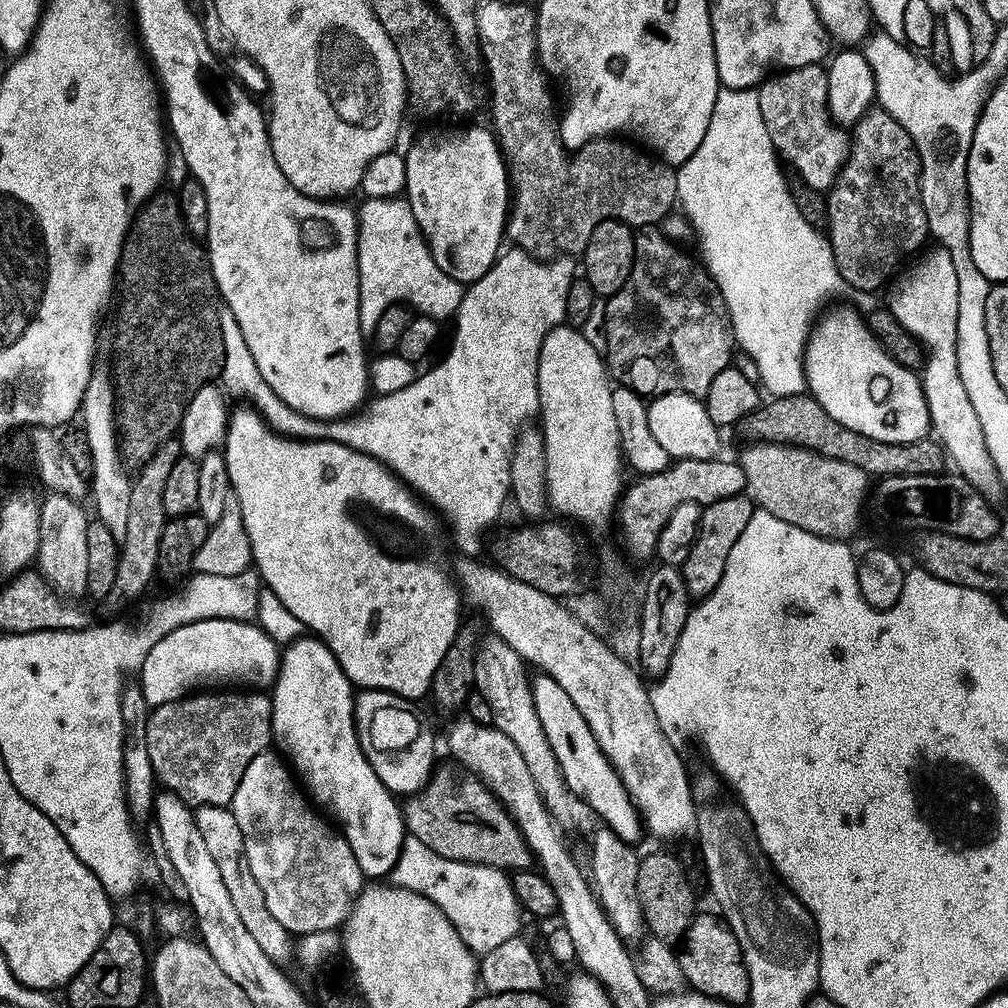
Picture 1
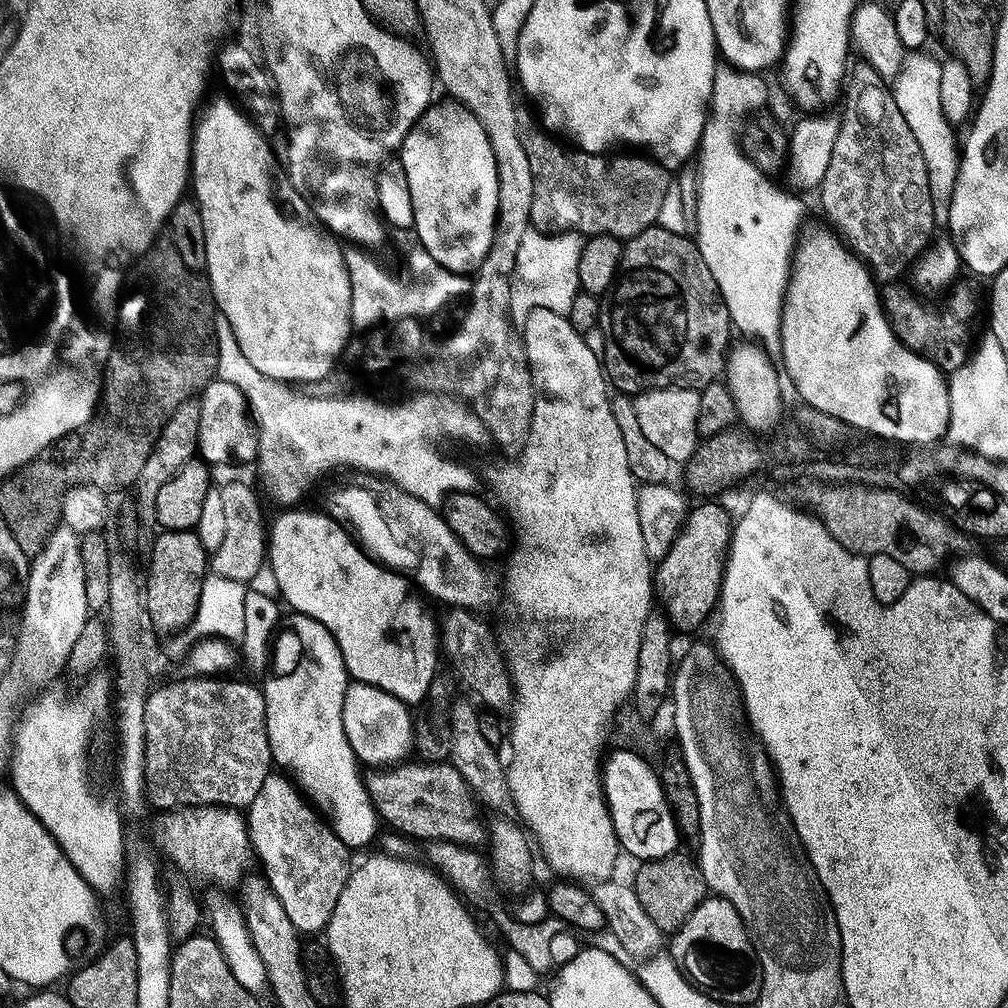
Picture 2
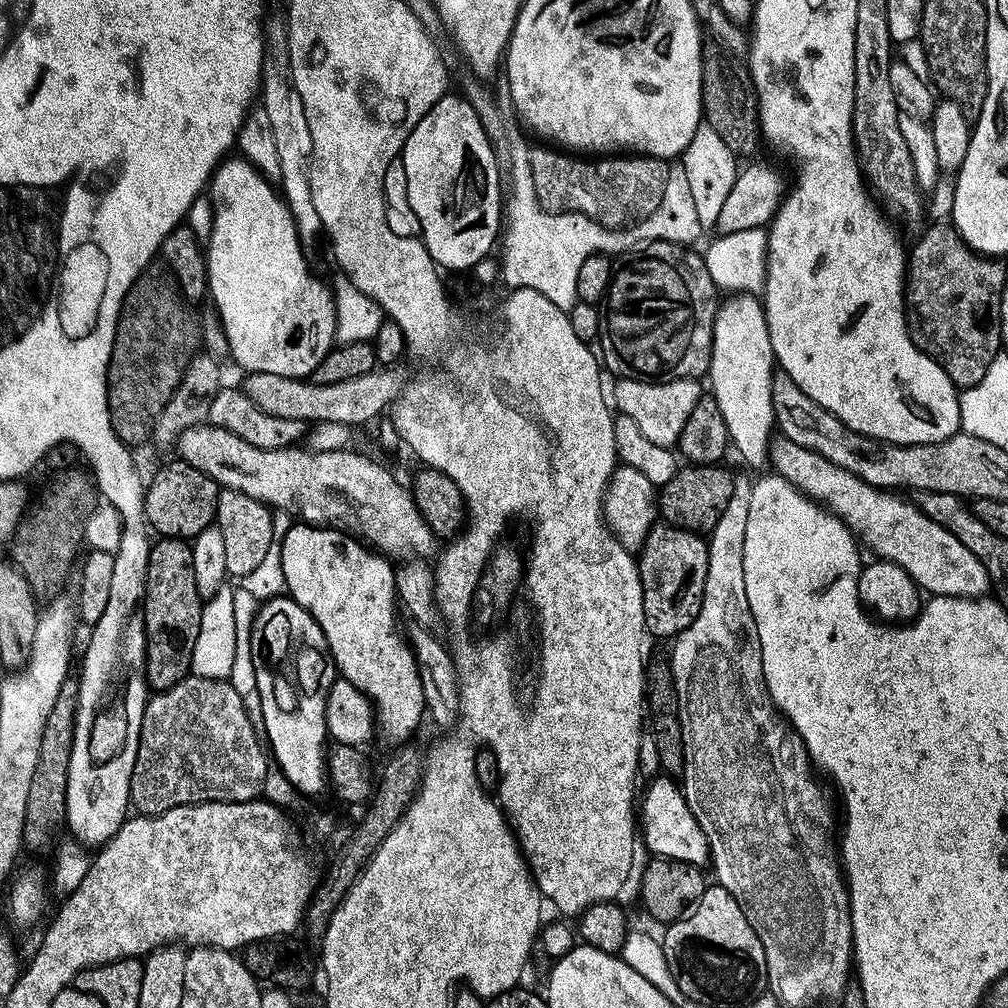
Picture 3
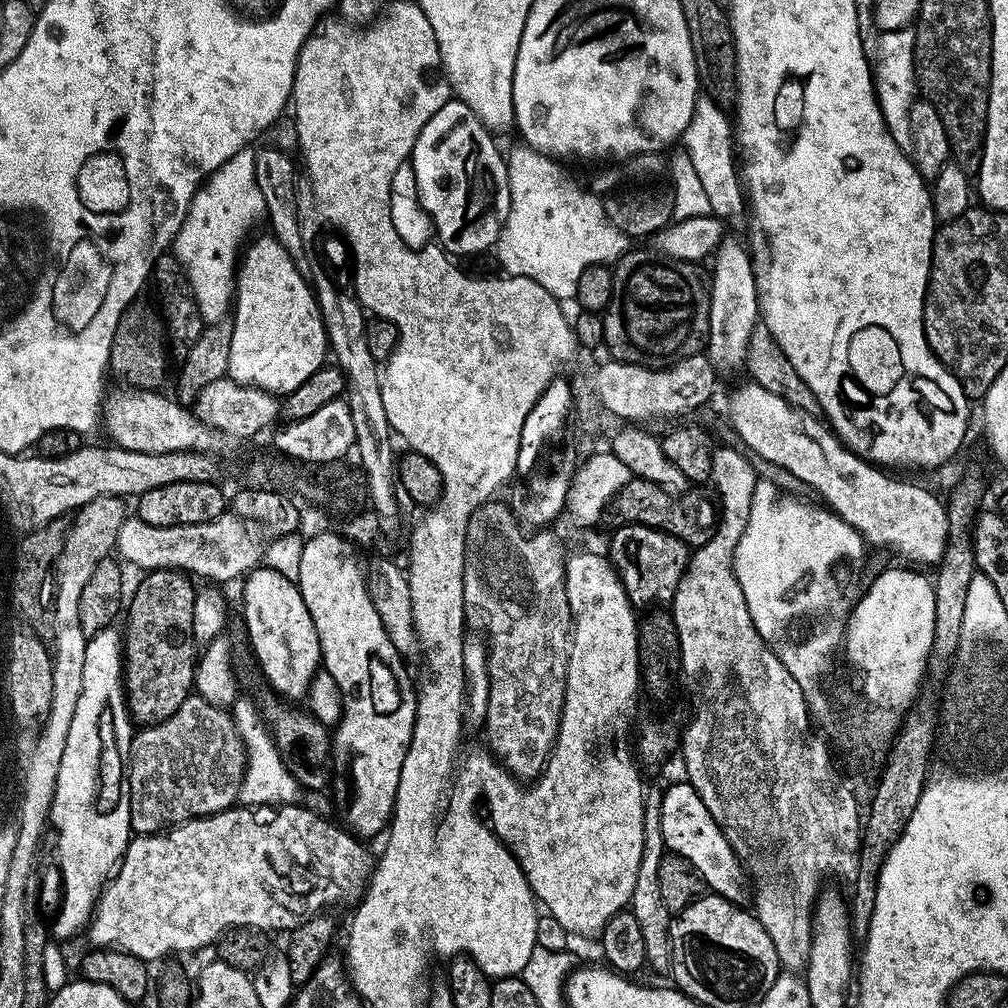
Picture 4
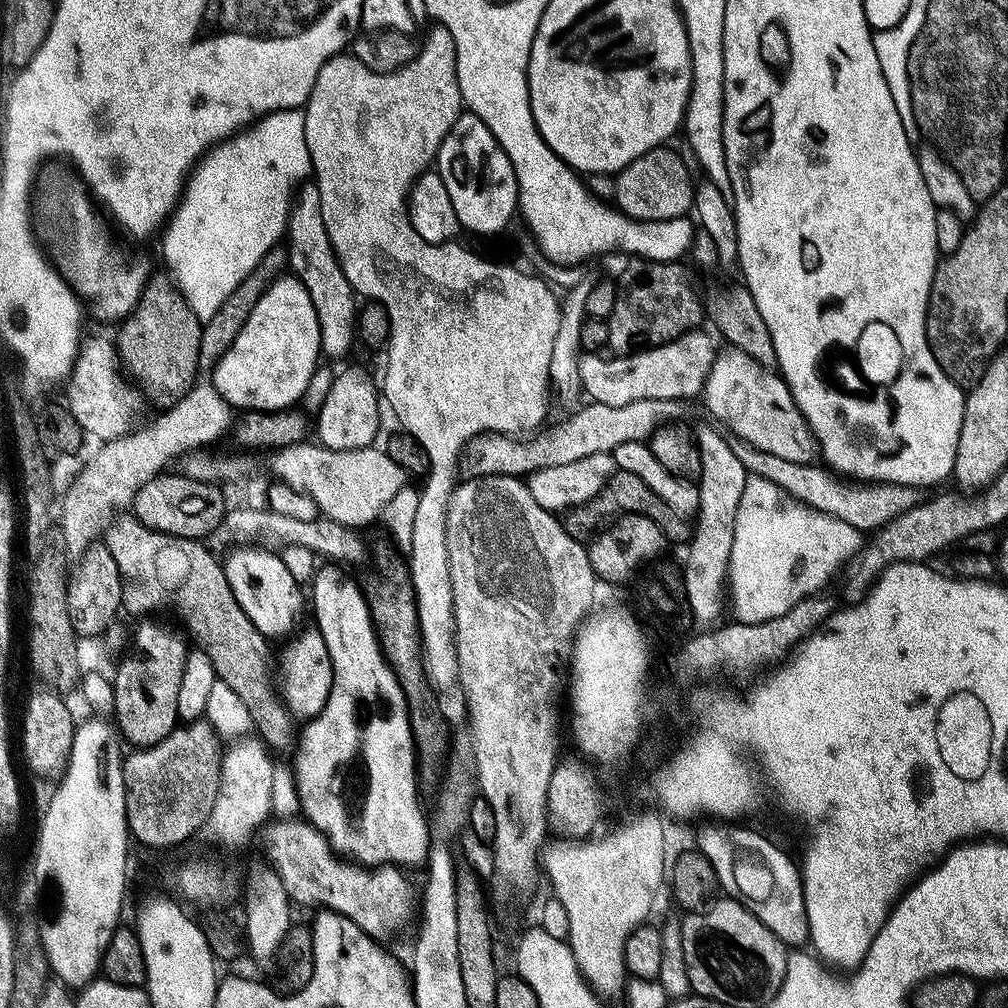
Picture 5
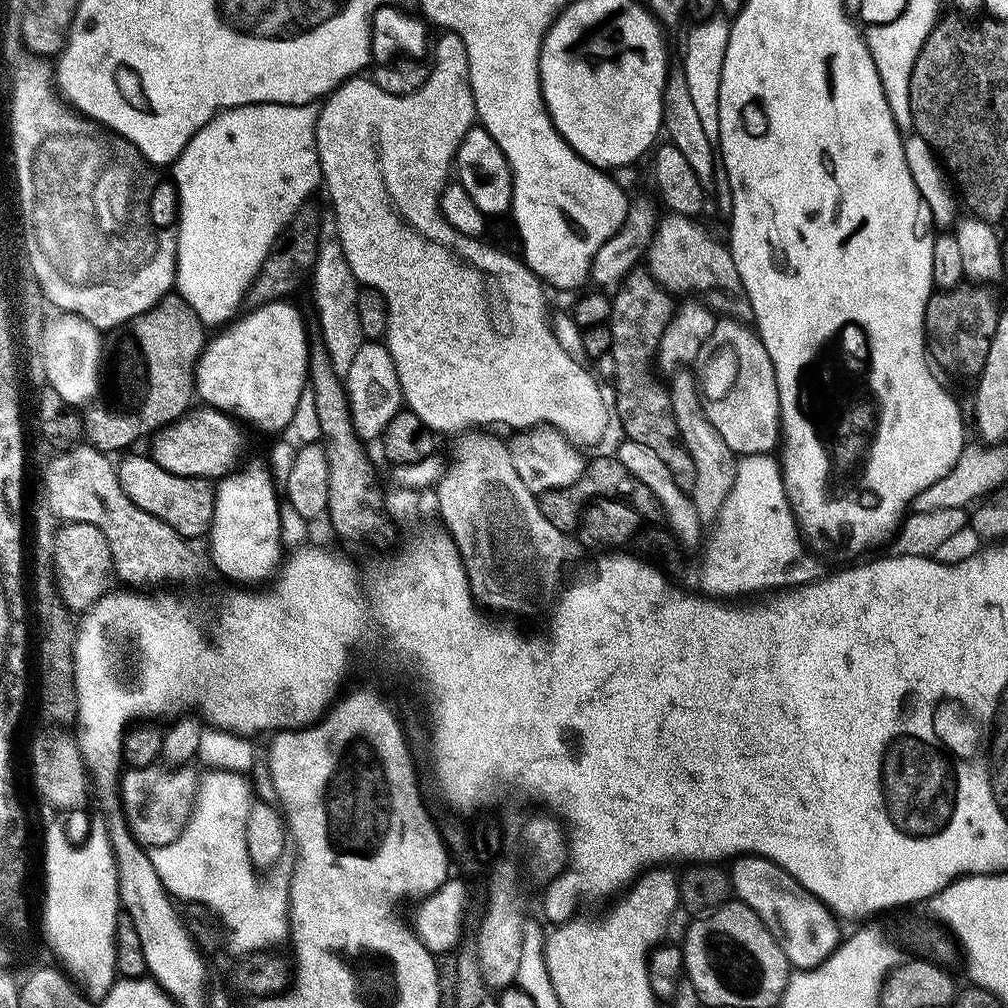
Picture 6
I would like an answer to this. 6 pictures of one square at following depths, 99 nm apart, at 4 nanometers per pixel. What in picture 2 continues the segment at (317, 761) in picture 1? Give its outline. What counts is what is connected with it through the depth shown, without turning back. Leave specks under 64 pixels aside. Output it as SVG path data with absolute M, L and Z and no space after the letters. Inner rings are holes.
M299 614L289 617L279 625L272 641L270 663L262 683L272 758L275 767L287 773L301 793L323 813L348 849L364 848L377 839L378 817L364 785L361 765L346 738L346 730L342 730L342 702L350 683L342 650L338 650L338 642L322 622Z

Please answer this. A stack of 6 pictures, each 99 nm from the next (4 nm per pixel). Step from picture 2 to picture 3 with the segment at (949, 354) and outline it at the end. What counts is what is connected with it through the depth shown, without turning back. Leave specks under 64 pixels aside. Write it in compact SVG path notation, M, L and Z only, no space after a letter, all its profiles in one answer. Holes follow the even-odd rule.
M951 223L932 224L921 234L920 240L926 247L932 248L932 260L928 260L928 252L920 248L909 255L906 260L906 315L908 332L912 340L921 350L932 357L944 371L957 389L973 388L982 382L986 370L990 370L990 362L1001 355L1000 343L1000 295L1006 286L1004 268L999 259L981 256L974 252L959 236Z

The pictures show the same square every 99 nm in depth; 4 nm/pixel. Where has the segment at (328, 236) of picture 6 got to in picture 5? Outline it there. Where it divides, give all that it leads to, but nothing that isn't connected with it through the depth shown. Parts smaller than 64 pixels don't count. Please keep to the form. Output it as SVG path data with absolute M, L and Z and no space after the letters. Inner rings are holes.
M315 182L299 185L294 193L292 210L288 214L286 247L291 271L310 294L314 314L318 314L320 351L329 361L337 362L351 350L352 340L354 344L358 296L352 291L352 283L336 261L336 251L332 249L326 234L326 222L322 222L322 202Z

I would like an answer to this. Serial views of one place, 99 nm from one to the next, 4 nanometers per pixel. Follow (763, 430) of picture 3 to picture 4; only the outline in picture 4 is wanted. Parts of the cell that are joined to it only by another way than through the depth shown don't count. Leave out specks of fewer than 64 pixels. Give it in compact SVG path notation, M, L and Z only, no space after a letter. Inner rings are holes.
M721 239L714 253L716 265L712 268L712 293L706 296L706 355L713 366L744 364L750 334L758 322L760 311L749 249L743 243L740 245L738 241L728 239Z

